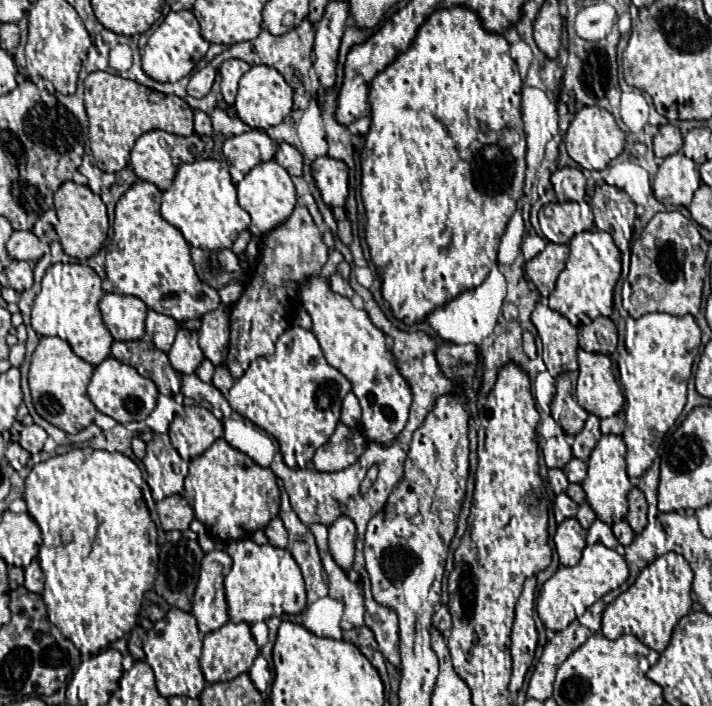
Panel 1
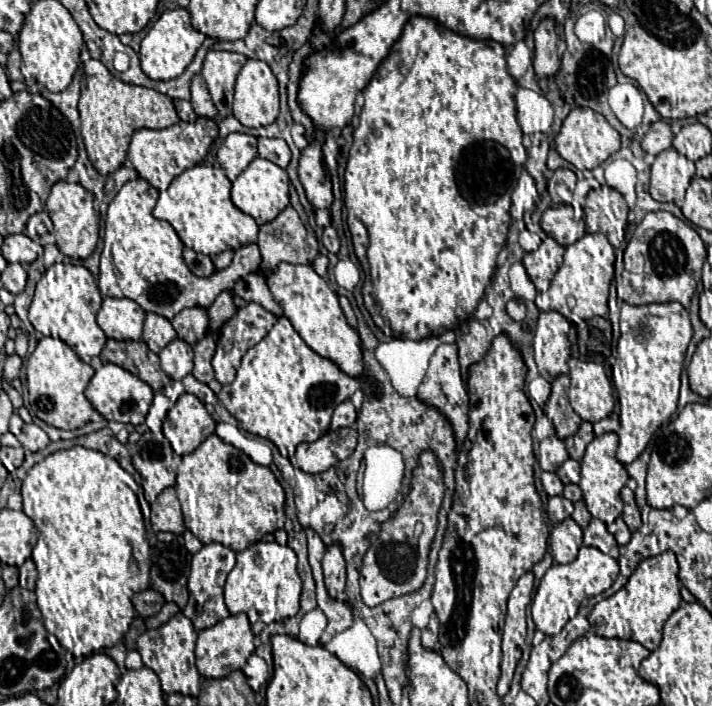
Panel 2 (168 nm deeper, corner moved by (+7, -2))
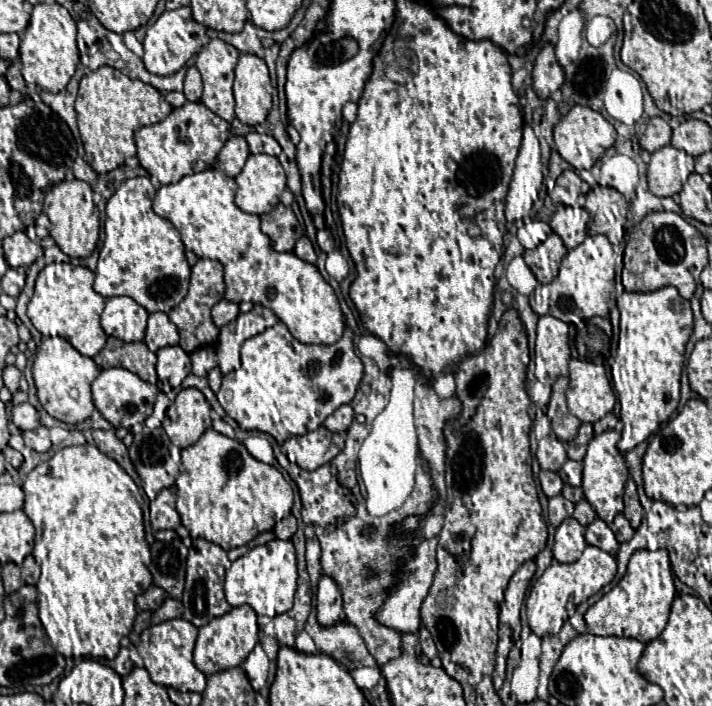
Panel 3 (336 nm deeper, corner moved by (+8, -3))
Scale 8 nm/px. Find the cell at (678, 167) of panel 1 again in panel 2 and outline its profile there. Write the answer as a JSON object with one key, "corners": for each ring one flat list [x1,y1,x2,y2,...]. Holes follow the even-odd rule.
{"corners":[[673,147,659,153,651,165,651,197,655,201,679,201,685,197,695,165]]}

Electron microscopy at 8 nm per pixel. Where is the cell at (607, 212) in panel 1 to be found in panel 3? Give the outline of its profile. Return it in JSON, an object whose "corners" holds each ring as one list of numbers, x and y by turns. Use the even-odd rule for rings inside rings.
{"corners":[[594,186,586,194,584,208,590,214,589,235,604,234,614,246,623,242,628,202,620,192,608,186]]}

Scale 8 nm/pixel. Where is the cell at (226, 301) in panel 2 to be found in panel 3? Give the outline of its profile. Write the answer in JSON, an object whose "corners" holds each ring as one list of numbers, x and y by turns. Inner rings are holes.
{"corners":[[208,168,198,174,184,176,176,184,162,186,156,192,154,198,154,212,174,224,174,228,180,232,180,238,186,250,192,250,200,258,210,258,210,260,220,260,224,266,224,300,228,302,252,302,252,304,262,304,288,326,292,336,302,342,302,344,334,344,340,340,342,330,344,330,344,318,342,310,336,298,336,292,332,286,322,278,316,266,300,260,294,252,276,252,272,250,272,242,268,242,268,236,260,232,260,218,242,212,234,204,234,194,236,194,236,182,234,178,226,176,218,168]]}

